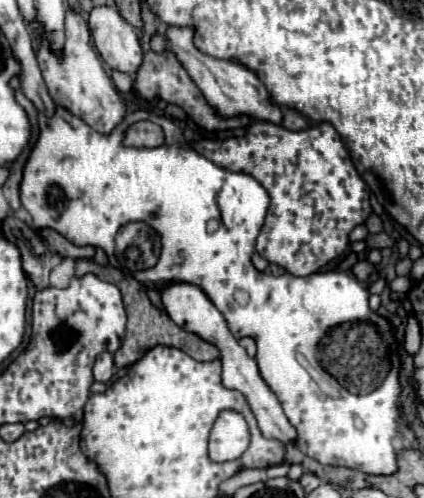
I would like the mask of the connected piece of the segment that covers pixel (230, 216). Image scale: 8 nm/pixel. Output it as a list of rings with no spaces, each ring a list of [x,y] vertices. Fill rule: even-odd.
[[[55,109],[53,117],[43,115],[37,111],[39,123],[39,137],[33,145],[29,159],[23,167],[21,179],[20,201],[29,211],[33,219],[33,229],[55,229],[65,239],[75,245],[93,245],[101,247],[109,259],[112,267],[118,268],[115,257],[115,238],[121,225],[129,221],[143,221],[151,225],[161,235],[161,255],[155,267],[145,269],[141,273],[141,281],[149,287],[163,289],[167,283],[195,283],[207,291],[209,299],[215,307],[223,313],[229,331],[235,339],[251,337],[257,343],[255,361],[259,365],[259,373],[269,389],[277,395],[287,419],[299,433],[299,449],[313,457],[321,465],[331,467],[351,467],[363,471],[367,475],[393,475],[399,471],[399,451],[403,451],[399,429],[401,429],[401,383],[399,382],[400,360],[396,360],[396,368],[392,368],[385,377],[383,384],[367,395],[353,395],[343,389],[317,361],[317,343],[319,339],[331,331],[335,325],[345,321],[373,321],[373,325],[383,335],[389,346],[392,340],[392,329],[389,321],[371,311],[369,307],[369,293],[357,281],[353,273],[343,271],[325,271],[313,273],[309,277],[295,277],[295,275],[271,275],[261,273],[251,265],[252,255],[255,253],[256,238],[265,221],[265,213],[269,208],[269,195],[263,189],[263,195],[255,195],[255,191],[247,189],[247,185],[239,183],[257,183],[247,173],[235,173],[213,161],[205,159],[203,155],[195,153],[187,147],[181,129],[167,117],[153,115],[149,111],[135,111],[127,115],[127,119],[111,131],[111,135],[99,135],[93,131],[83,119],[71,115],[67,109]],[[151,119],[165,131],[165,145],[163,147],[127,147],[123,145],[125,131],[131,127],[133,121]],[[211,219],[219,221],[219,229],[215,233],[207,233],[207,223]],[[237,297],[249,297],[247,303],[239,303]]]

